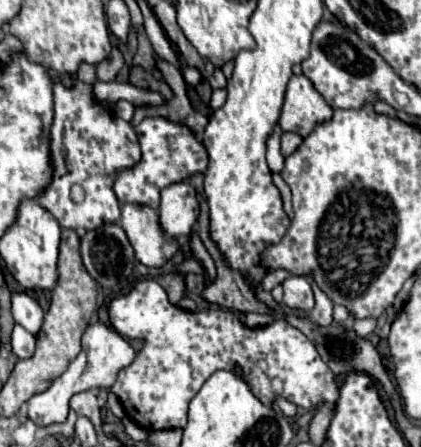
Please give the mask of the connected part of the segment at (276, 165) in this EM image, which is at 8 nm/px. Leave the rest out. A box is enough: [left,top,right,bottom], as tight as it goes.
[266,126,284,172]

